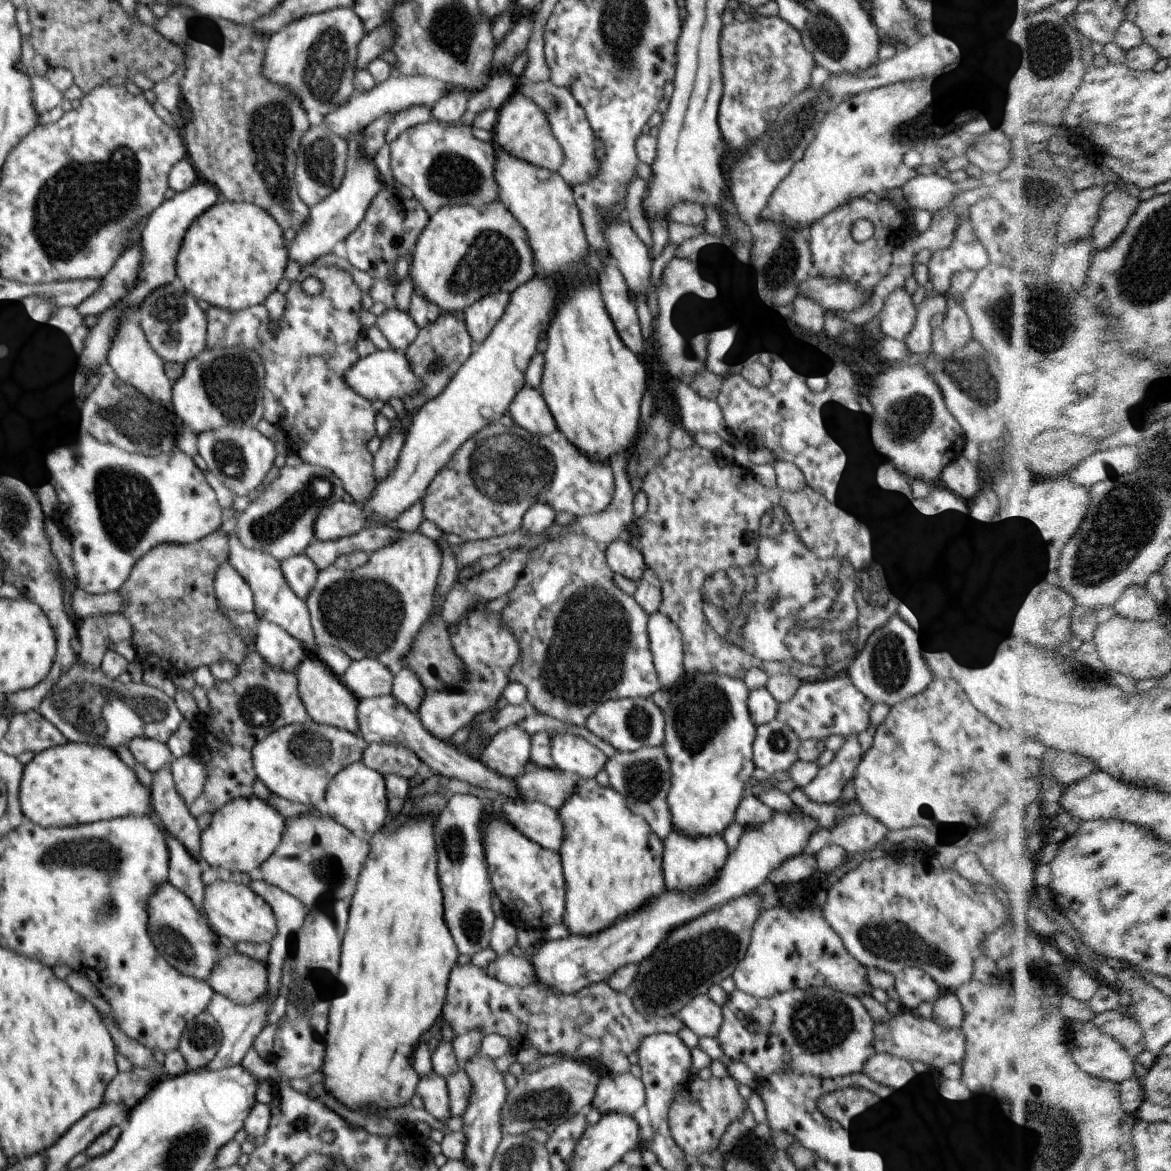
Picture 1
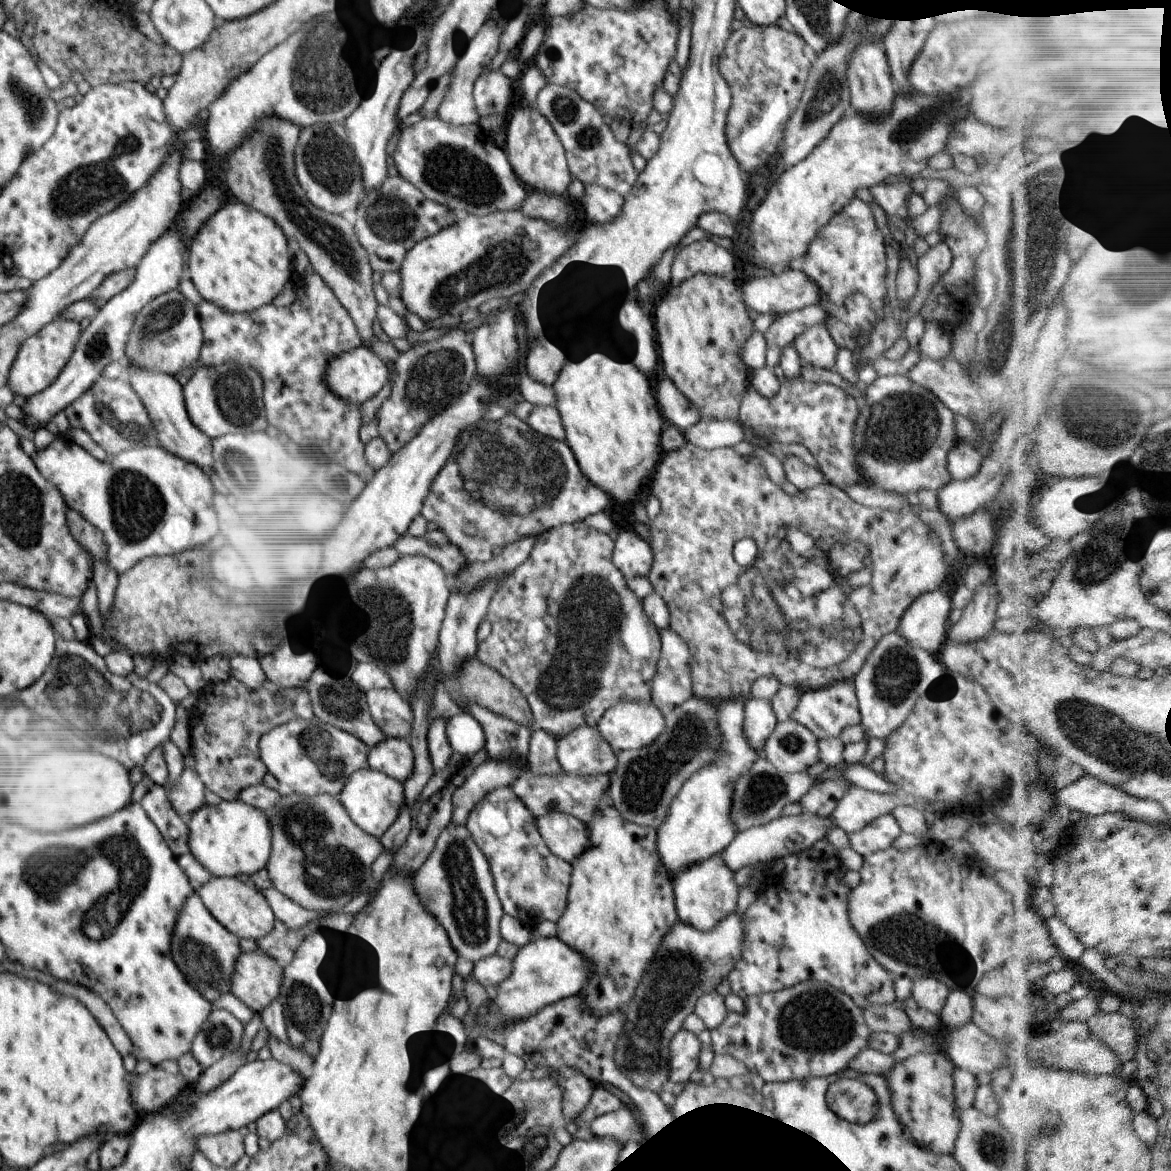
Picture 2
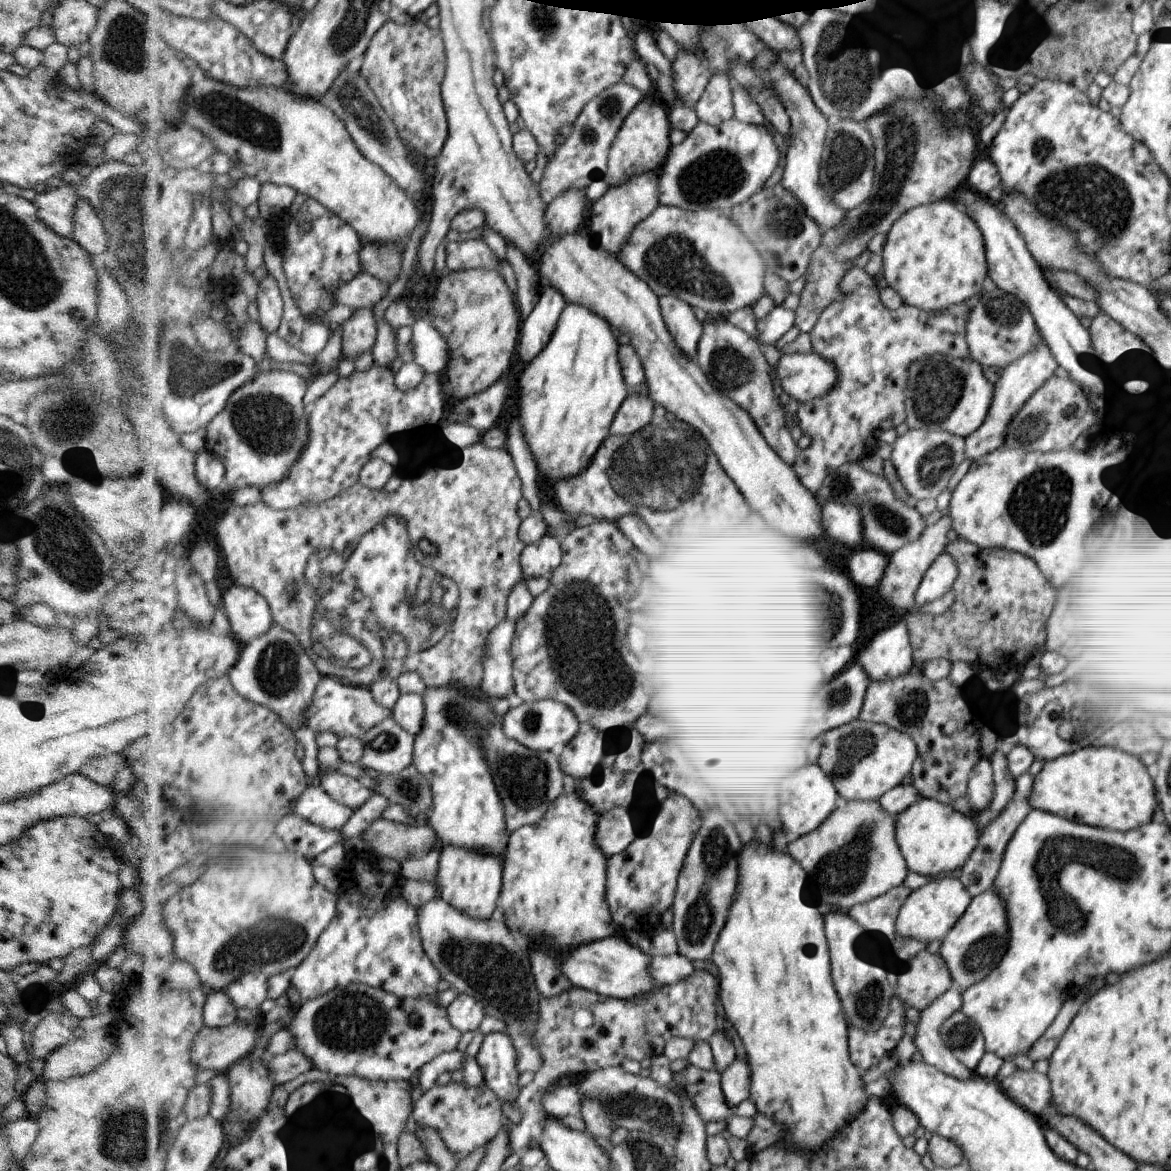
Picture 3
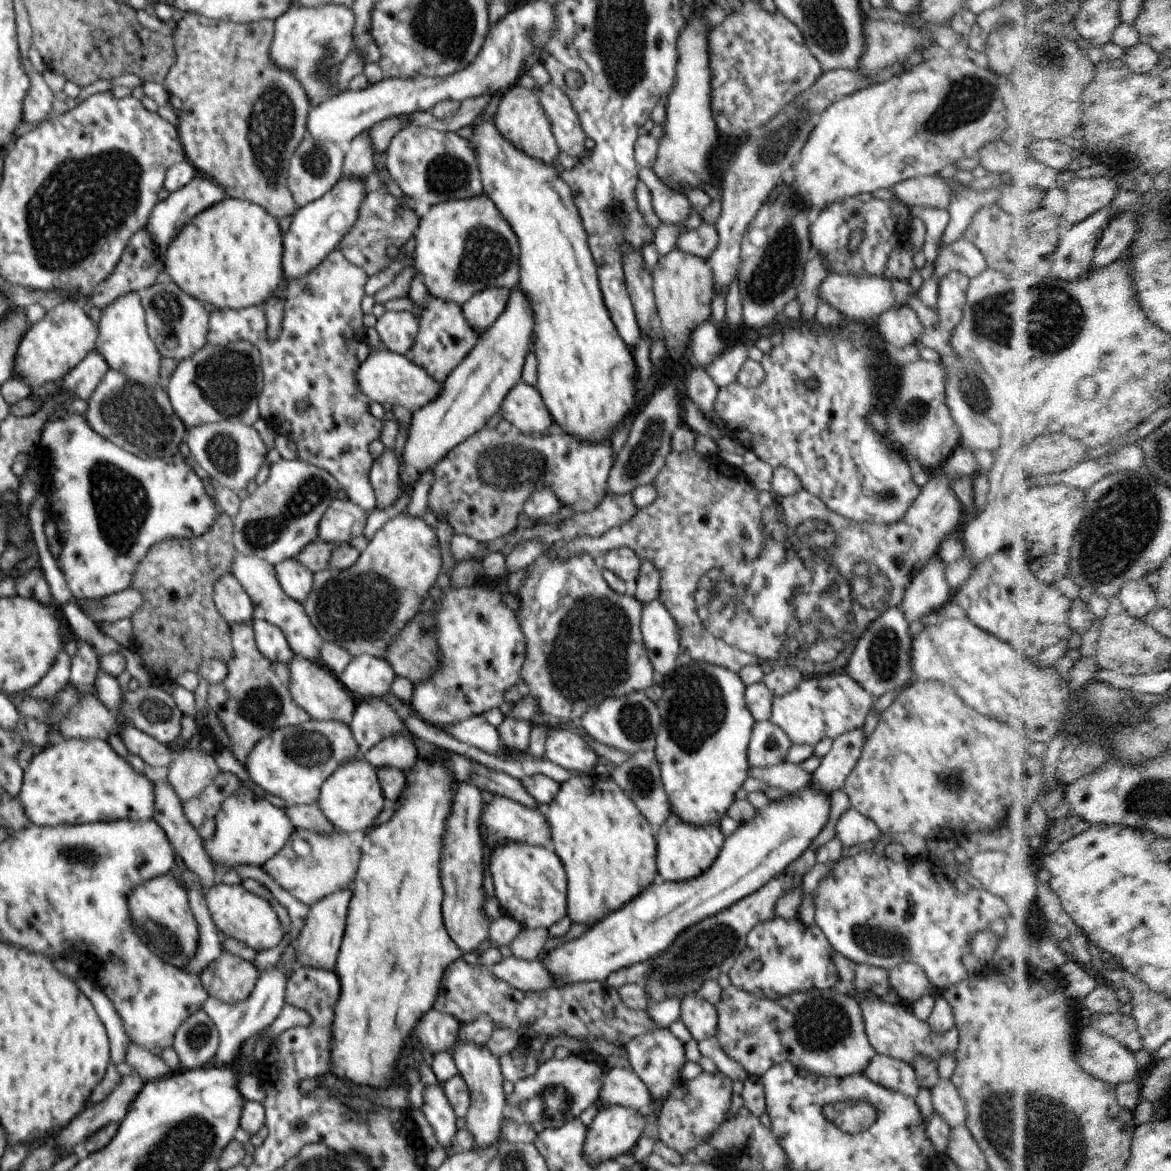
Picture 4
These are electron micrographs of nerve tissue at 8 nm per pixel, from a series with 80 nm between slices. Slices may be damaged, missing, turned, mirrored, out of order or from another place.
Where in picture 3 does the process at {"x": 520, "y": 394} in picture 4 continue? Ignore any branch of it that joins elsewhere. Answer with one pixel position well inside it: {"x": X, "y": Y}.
{"x": 634, "y": 413}

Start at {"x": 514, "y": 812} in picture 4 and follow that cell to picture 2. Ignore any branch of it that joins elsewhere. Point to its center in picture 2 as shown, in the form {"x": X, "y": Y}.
{"x": 566, "y": 835}

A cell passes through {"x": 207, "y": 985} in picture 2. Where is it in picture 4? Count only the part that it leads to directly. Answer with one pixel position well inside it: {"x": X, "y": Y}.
{"x": 161, "y": 915}

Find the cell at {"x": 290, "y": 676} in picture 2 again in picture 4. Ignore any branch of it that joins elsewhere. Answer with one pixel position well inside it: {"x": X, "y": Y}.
{"x": 272, "y": 644}

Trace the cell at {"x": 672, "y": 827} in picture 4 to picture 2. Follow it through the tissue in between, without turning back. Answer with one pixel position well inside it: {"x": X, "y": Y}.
{"x": 704, "y": 894}

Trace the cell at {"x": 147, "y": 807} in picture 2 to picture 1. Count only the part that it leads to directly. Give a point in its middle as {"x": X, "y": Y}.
{"x": 185, "y": 873}

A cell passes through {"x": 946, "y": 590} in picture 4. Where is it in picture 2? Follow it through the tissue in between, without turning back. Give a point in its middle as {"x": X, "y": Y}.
{"x": 924, "y": 626}

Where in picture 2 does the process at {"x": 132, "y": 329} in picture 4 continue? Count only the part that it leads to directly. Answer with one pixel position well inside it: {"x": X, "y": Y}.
{"x": 162, "y": 395}

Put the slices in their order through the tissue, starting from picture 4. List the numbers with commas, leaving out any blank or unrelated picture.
4, 1, 3, 2

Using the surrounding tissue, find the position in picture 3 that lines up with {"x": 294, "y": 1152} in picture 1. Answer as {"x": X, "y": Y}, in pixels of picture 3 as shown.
{"x": 876, "y": 1152}

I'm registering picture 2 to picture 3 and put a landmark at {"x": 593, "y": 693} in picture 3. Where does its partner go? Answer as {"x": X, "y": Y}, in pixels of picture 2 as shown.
{"x": 577, "y": 693}

